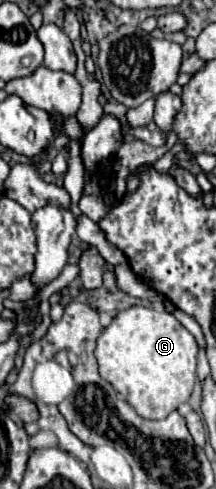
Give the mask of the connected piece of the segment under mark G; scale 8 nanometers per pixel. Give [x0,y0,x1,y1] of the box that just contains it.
[96,305,198,419]

